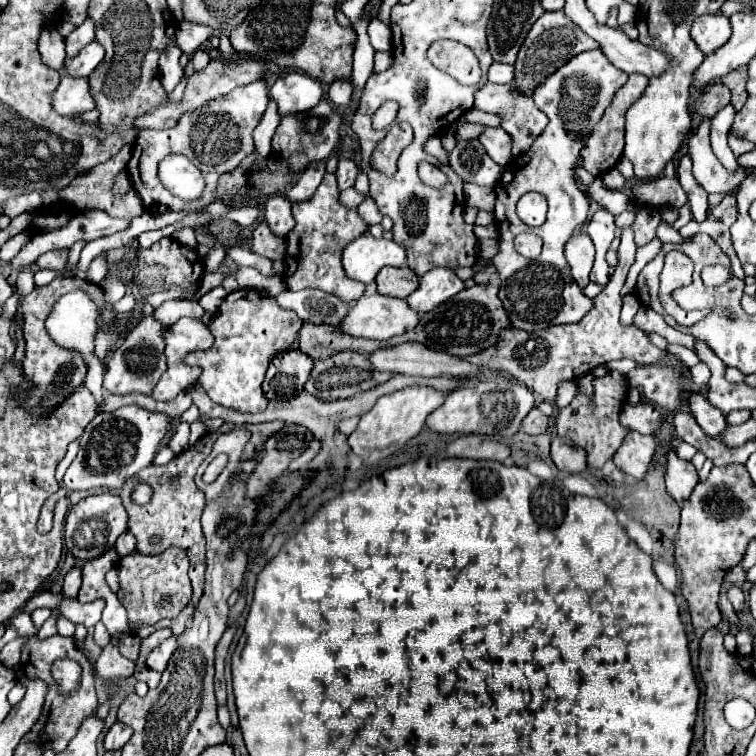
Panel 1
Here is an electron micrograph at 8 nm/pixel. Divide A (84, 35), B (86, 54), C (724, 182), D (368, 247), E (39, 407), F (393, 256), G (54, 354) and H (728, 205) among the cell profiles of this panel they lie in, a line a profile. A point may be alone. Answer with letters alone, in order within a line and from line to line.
A
B
C
D F
E G
H

